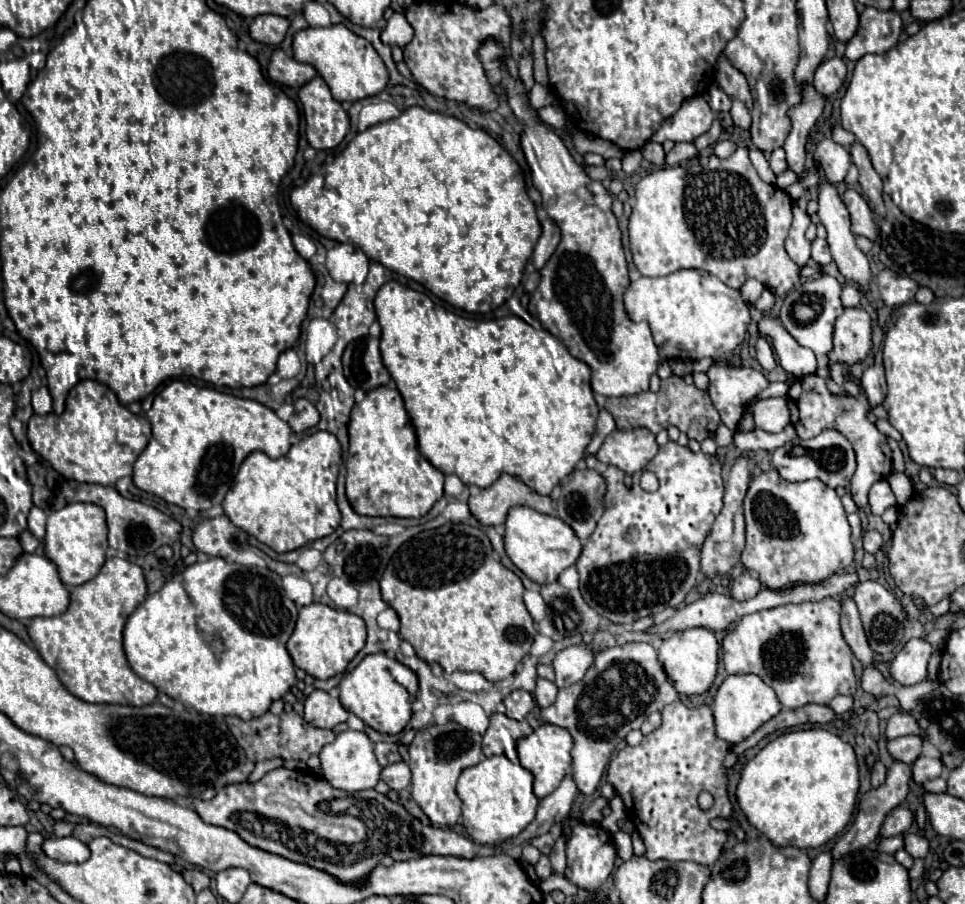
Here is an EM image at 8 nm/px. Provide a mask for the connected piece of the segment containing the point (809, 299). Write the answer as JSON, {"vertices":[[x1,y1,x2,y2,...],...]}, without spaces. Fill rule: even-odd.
{"vertices":[[821,274,813,280,805,280,801,286,793,288,781,302,781,310,779,310,779,320,783,322,785,330,805,348,811,348,815,358,817,358,816,374,825,378,827,388,830,391,836,391,836,388,843,388,852,396,859,395,859,387,854,382,845,382,839,386,831,379,829,374,829,352,833,350,833,324,837,320,837,316,843,312,843,304,841,304,841,284,827,274]]}

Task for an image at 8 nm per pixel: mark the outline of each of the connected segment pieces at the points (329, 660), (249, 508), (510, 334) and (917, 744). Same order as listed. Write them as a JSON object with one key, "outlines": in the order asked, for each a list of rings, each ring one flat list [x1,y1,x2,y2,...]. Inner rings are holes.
{"outlines":[[[309,604,299,610,299,618,295,624,295,630,287,642,287,650,293,658,293,664,301,670,305,670,309,676,327,680,335,674,341,674,347,664,357,656,357,652,365,646,365,622,339,608,331,608,327,604]],[[315,432,303,438,299,444,293,444,285,456,277,460,271,460,263,452,251,452,243,460,231,490,225,494,223,500,225,516,237,528,257,538,259,542,267,544,275,552,291,552,303,548,307,542,333,534,339,526,341,512,335,502,335,482,339,474,339,464,341,464,341,444,331,432]],[[389,280,387,284,383,284,375,296,375,312,377,312,377,322,381,324,381,356,383,356,383,364,387,368,387,372,391,374,391,378,397,384,397,390,403,396,405,402,405,410,413,422,415,428,415,436,417,436,417,448,419,454,431,462,439,472,443,474,455,474,459,476,467,486,475,484,479,488,487,488,491,486,503,472,511,474,519,480,523,480,529,488,535,488,539,494,551,494,551,490,569,474,573,472,573,468,577,466,579,460,583,460,583,452,595,432,595,420,599,414,599,408,593,400,593,392,591,392,591,370,587,368,587,364,583,364,581,360,573,358,567,348,563,346,563,342,555,336,551,336,547,330,535,330,533,326,529,326,527,322,523,322,519,316,505,316,505,318,497,318,497,320,471,320,471,318,463,318,457,316,449,310,445,310,443,306,431,302,429,296,415,292,407,286,401,286,395,280]],[[901,736,887,740,887,750,891,758,905,764,913,764,919,758,921,748,923,748,923,740,919,740,919,736]]]}

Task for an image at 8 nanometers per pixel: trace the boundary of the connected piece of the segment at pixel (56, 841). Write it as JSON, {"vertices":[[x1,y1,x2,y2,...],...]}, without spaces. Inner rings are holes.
{"vertices":[[73,836,45,838,41,848,49,858,57,862,85,862,91,856,87,844,83,844,81,840,75,840]]}

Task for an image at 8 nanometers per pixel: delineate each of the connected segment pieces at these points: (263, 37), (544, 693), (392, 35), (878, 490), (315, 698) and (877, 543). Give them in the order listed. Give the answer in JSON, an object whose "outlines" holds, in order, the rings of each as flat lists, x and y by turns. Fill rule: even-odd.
{"outlines":[[[255,16,249,24,249,34,255,42,267,44,267,46,277,46,283,42,285,32,289,28,289,20,283,16]],[[537,678,535,684,537,684,535,686,535,692,533,692,535,702,541,708,545,708,547,704,553,704,555,702,555,696,557,696,557,686,553,682,549,682,549,680,543,680,543,678]],[[397,12,387,20,385,30,381,32,381,40,389,46,393,46,393,44,403,46,403,44,407,44,407,40,411,40,411,36,413,36,411,24,405,20,403,14,397,14]],[[879,480,871,486,869,490,869,506,871,506,871,514,881,516,889,506,895,506,897,500,887,484,887,480]],[[313,690,305,700,303,718,315,728,333,728,345,722,347,716,349,712,341,706,341,702,325,690]],[[867,530,867,532,863,534,863,546,865,546,865,552,875,554,875,552,883,546,881,534,879,534,877,530]]]}

